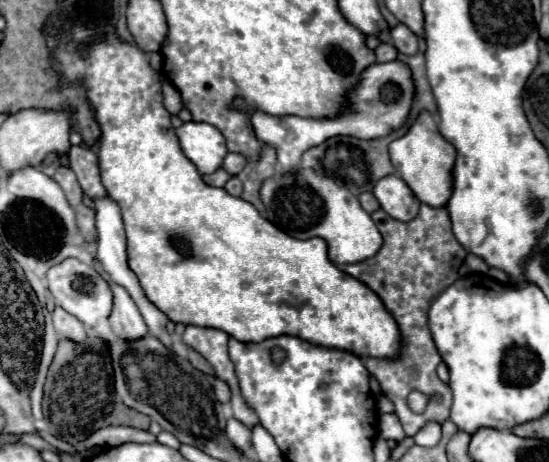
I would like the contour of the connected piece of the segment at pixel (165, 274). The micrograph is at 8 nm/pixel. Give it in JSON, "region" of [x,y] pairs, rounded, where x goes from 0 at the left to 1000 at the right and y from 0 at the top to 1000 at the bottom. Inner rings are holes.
{"region":[[[142,54],[131,63],[131,71],[106,71],[106,76],[91,76],[87,80],[87,102],[95,102],[95,123],[102,128],[102,145],[117,154],[117,167],[124,175],[138,175],[138,171],[153,171],[153,188],[160,197],[160,214],[175,240],[175,258],[186,275],[186,292],[179,301],[179,344],[182,344],[182,370],[186,370],[186,396],[200,422],[200,431],[219,448],[222,461],[222,478],[226,478],[226,496],[230,496],[230,517],[233,517],[233,574],[237,582],[251,595],[255,617],[270,643],[270,652],[277,652],[291,673],[302,677],[302,686],[317,699],[335,699],[335,703],[364,703],[364,708],[390,708],[401,716],[412,716],[415,725],[430,729],[434,738],[459,738],[459,742],[474,742],[481,734],[492,729],[506,729],[506,725],[536,725],[546,729],[568,747],[583,747],[583,751],[597,751],[597,755],[619,755],[619,760],[634,760],[645,764],[652,773],[696,773],[696,777],[721,777],[729,768],[729,751],[732,751],[732,725],[725,712],[721,690],[714,686],[714,677],[699,665],[696,647],[659,608],[638,600],[634,591],[627,591],[623,582],[616,582],[601,561],[597,561],[597,530],[590,517],[583,513],[568,513],[557,522],[536,517],[525,504],[510,500],[506,491],[499,491],[488,474],[481,474],[470,452],[437,431],[426,426],[419,418],[412,418],[412,409],[393,409],[383,400],[372,400],[364,374],[357,370],[357,361],[350,357],[350,348],[342,348],[342,340],[335,340],[335,331],[328,331],[328,314],[321,305],[321,288],[317,275],[310,271],[310,245],[299,236],[295,227],[295,210],[291,210],[291,171],[288,158],[270,141],[266,119],[233,93],[222,93],[211,76],[208,63],[200,58],[186,58],[193,89],[186,93],[171,93],[168,80],[175,71],[168,71],[168,63],[157,63],[153,54]],[[157,89],[164,93],[160,115],[153,119],[142,97]]]}

